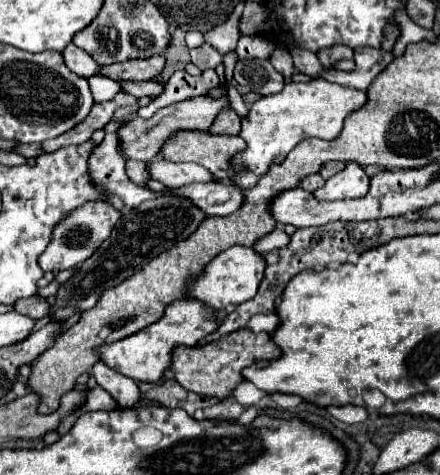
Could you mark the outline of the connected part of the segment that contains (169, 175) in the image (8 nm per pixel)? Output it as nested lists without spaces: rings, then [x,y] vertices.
[[[152,160],[146,164],[146,170],[152,180],[158,180],[168,188],[192,184],[194,180],[212,180],[212,174],[206,172],[206,168],[202,168],[200,164],[174,164],[168,160]]]

